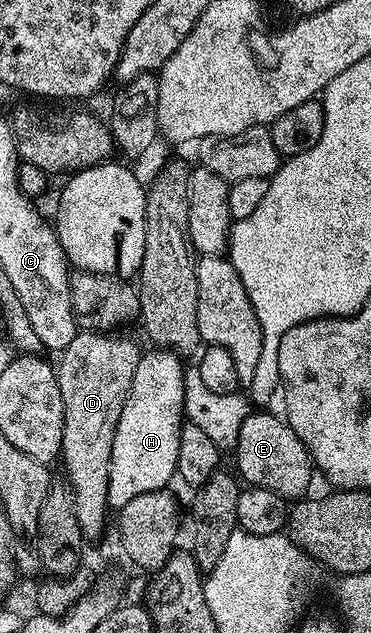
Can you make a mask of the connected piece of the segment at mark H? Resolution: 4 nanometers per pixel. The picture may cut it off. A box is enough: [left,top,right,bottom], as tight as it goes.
[107,351,186,511]

